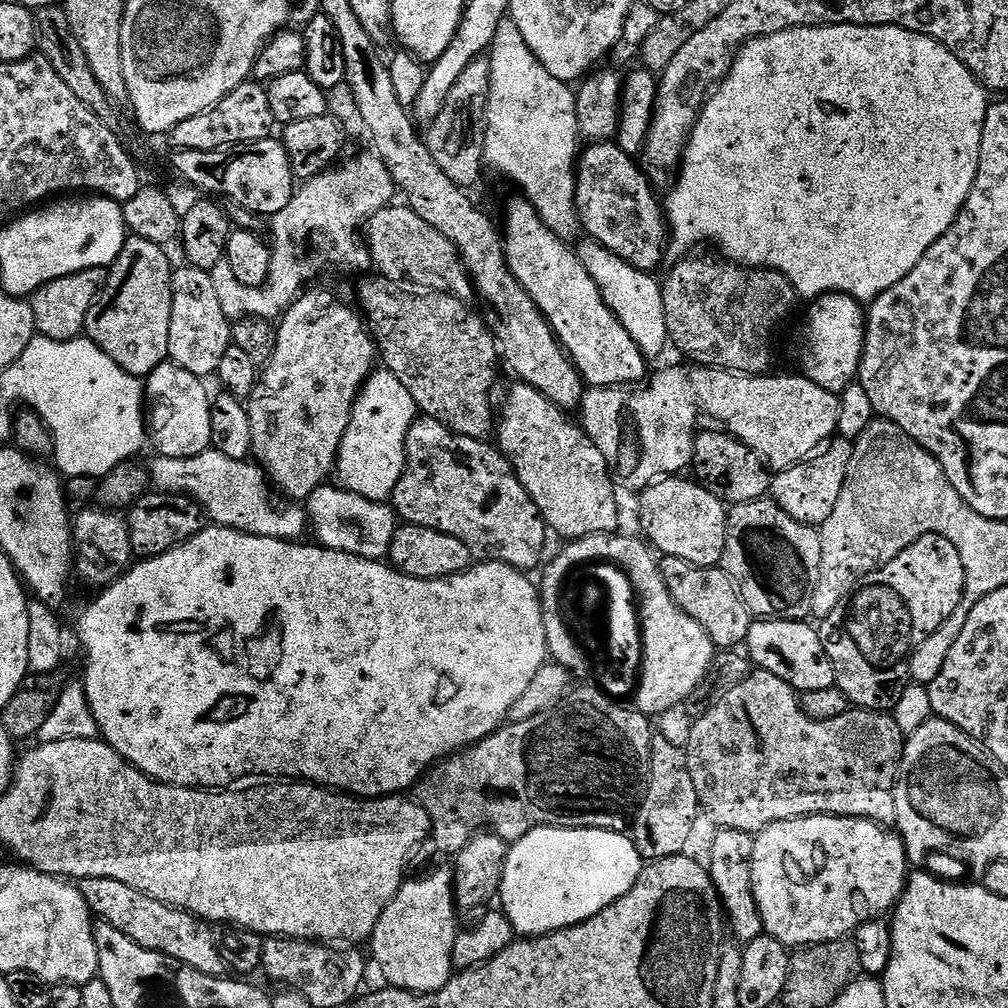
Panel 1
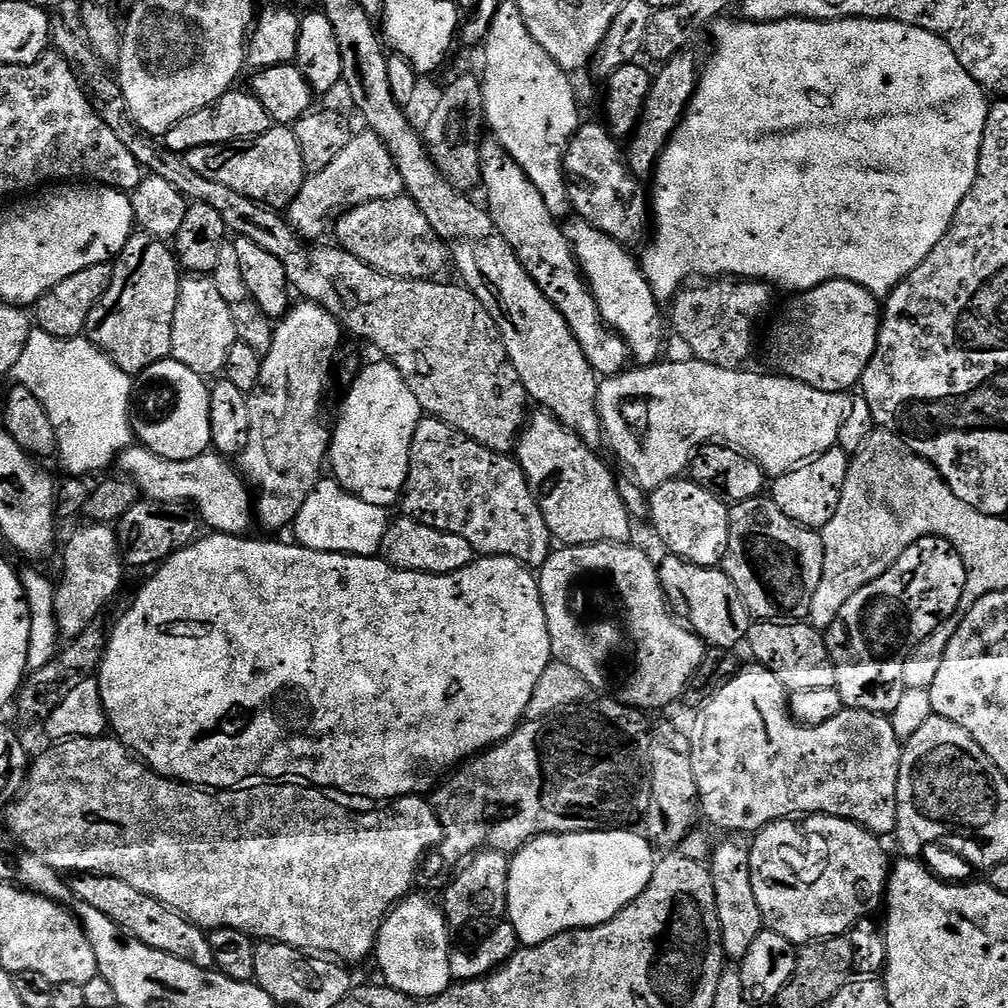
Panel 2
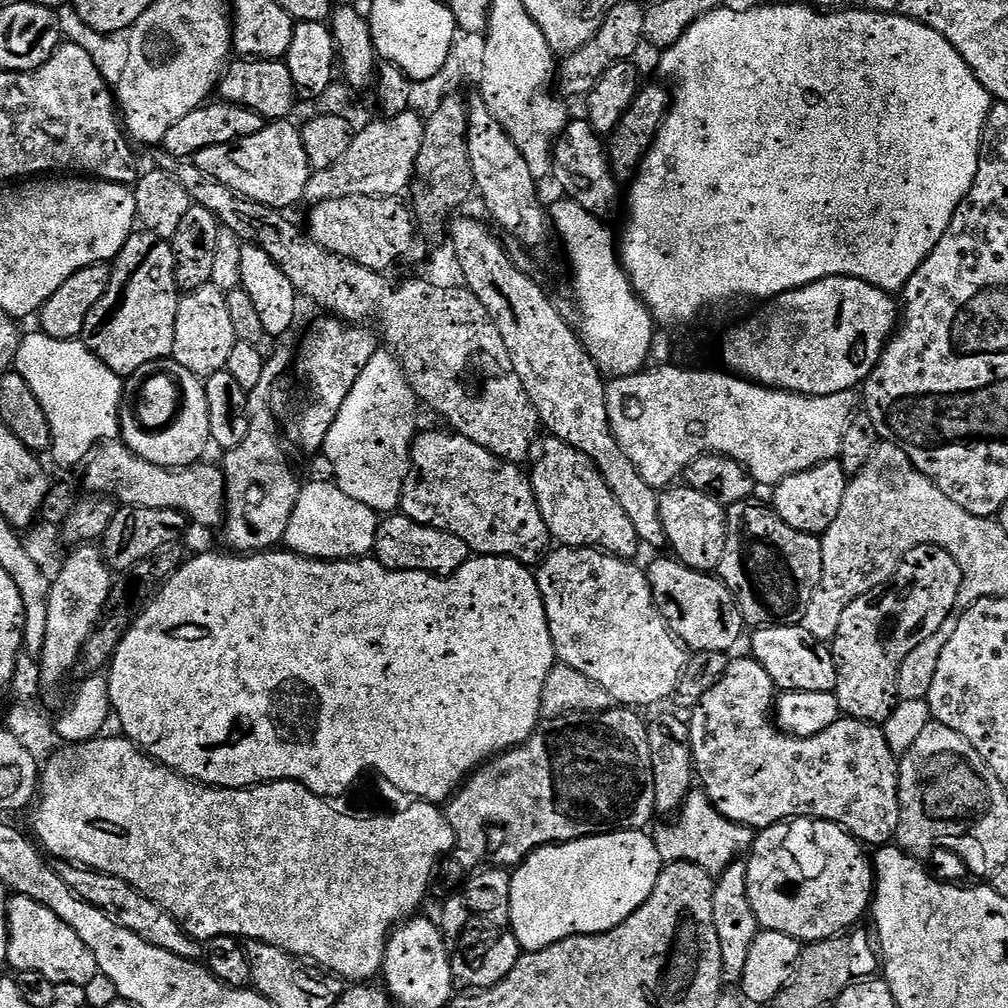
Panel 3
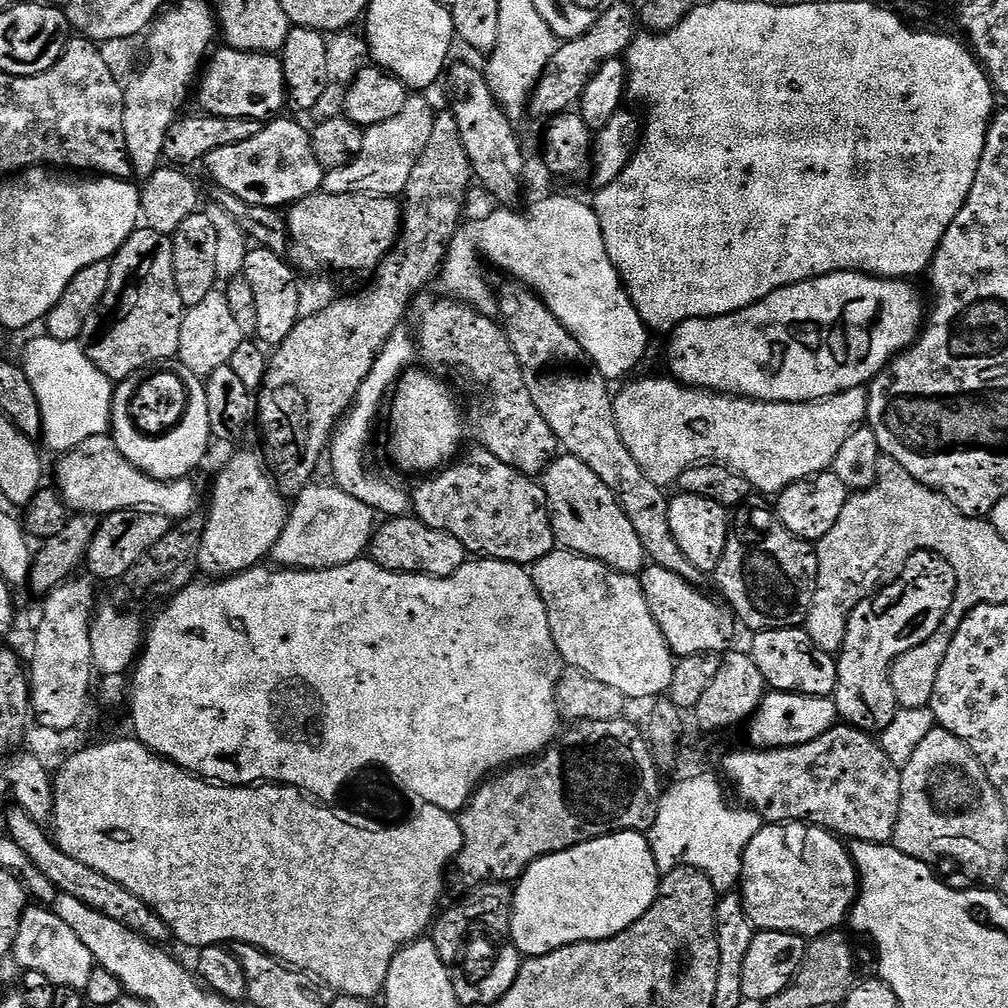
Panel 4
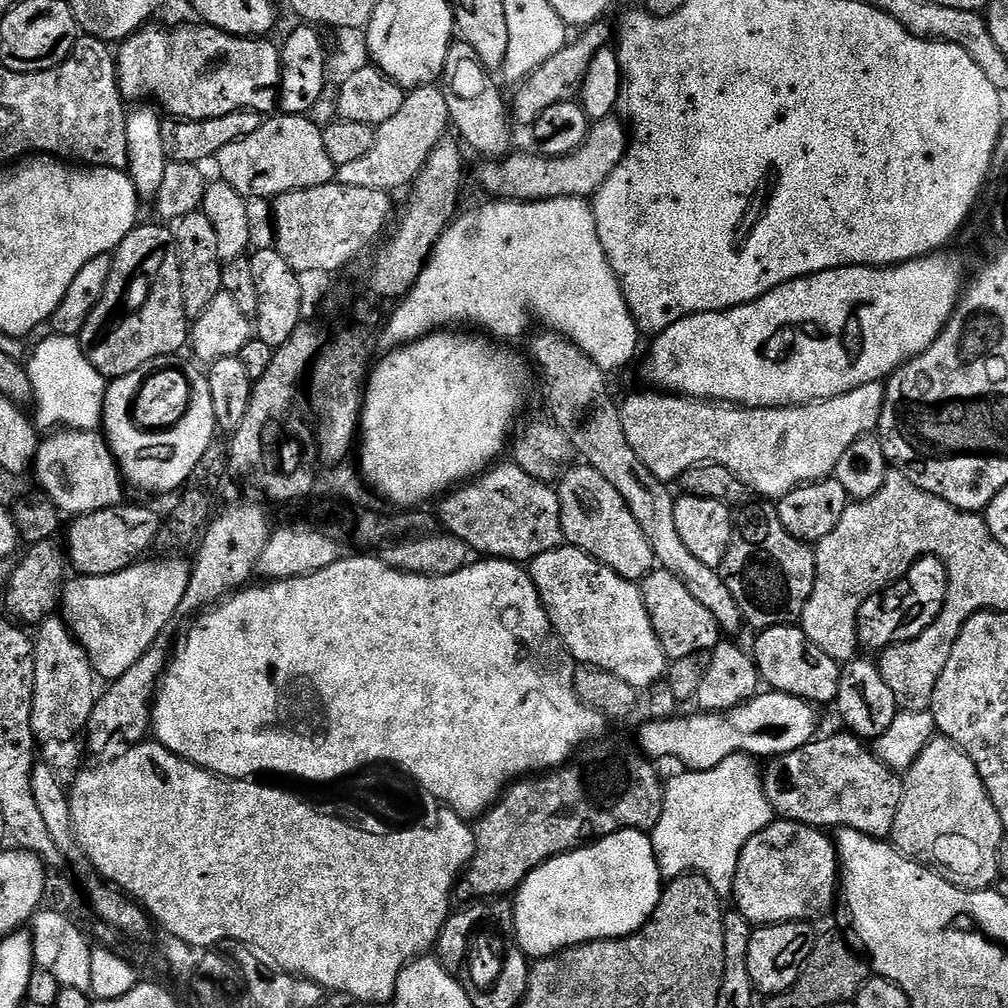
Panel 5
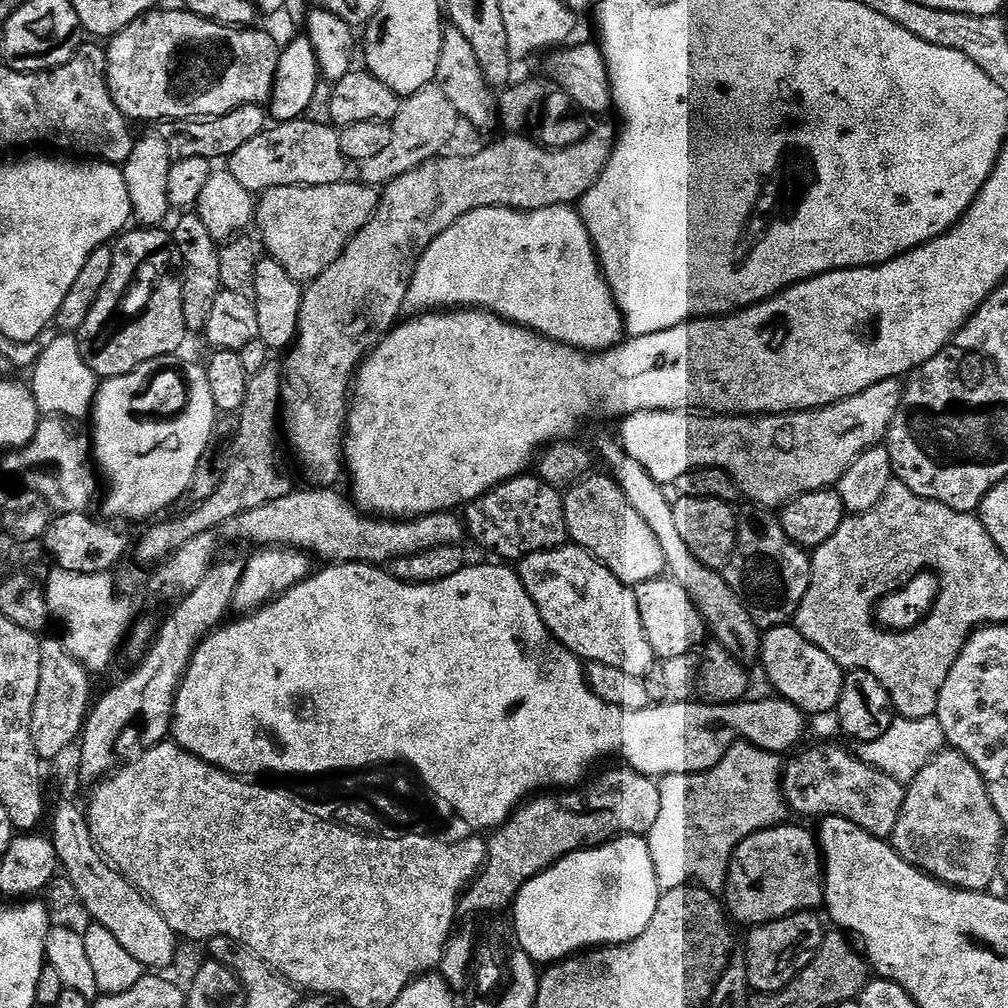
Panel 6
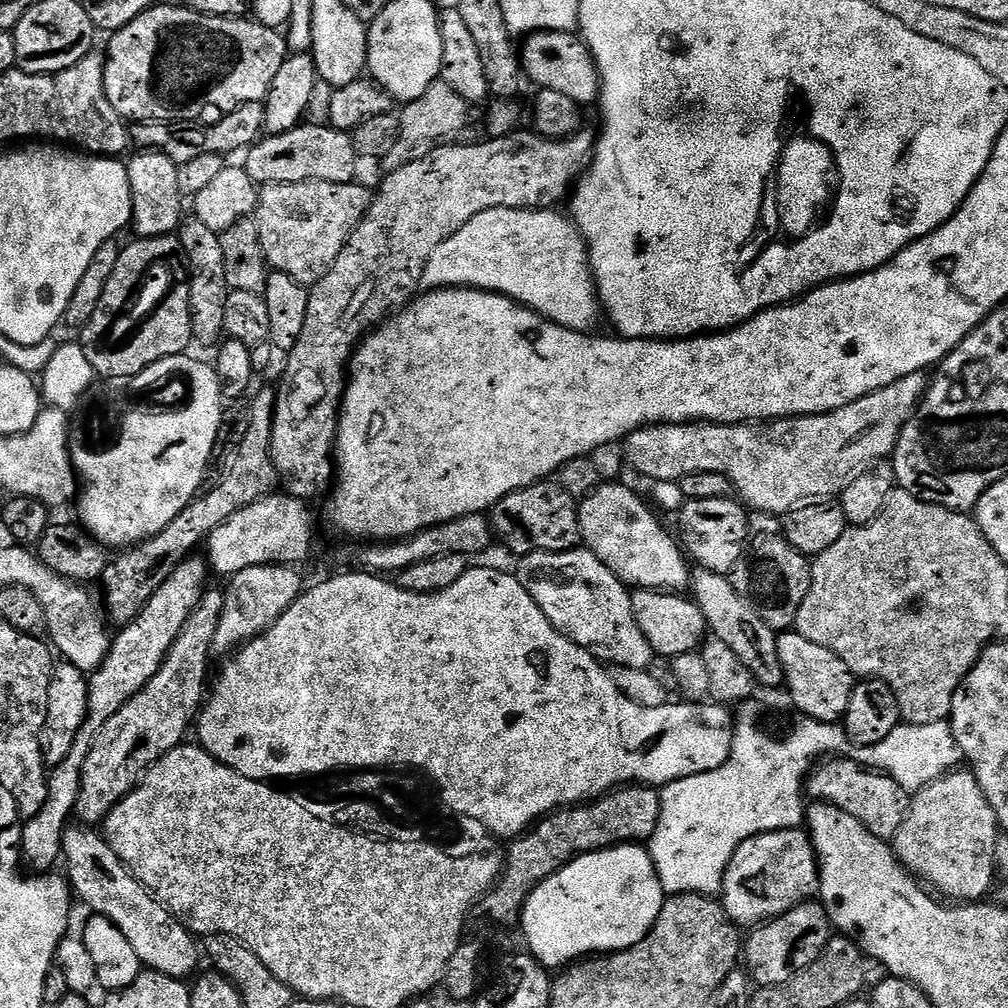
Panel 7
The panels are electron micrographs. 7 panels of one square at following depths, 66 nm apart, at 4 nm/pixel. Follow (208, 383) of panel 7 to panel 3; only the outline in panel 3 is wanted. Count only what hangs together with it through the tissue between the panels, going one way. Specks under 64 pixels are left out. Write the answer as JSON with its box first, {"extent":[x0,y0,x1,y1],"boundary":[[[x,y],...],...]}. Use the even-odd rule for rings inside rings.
{"extent":[120,359,209,468],"boundary":[[[174,359],[155,360],[133,376],[127,377],[124,386],[124,396],[136,396],[136,384],[148,376],[148,372],[176,372],[180,380],[184,380],[184,392],[188,392],[188,408],[184,408],[184,416],[180,416],[180,424],[172,428],[172,432],[164,432],[164,436],[148,436],[148,432],[140,432],[136,428],[136,420],[132,420],[132,412],[128,408],[120,408],[120,436],[122,443],[134,454],[146,458],[146,462],[154,462],[154,466],[163,468],[185,468],[191,464],[199,464],[204,460],[204,451],[209,442],[208,434],[208,403],[206,402],[205,381],[195,376],[186,366],[182,366]]]}

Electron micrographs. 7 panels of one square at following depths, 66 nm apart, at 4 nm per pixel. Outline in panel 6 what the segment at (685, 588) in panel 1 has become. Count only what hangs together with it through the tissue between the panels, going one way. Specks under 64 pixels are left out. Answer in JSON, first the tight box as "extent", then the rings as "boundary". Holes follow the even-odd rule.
{"extent":[634,578,706,662],"boundary":[[[670,578],[651,580],[635,585],[634,591],[638,614],[642,614],[642,630],[646,630],[646,638],[650,638],[650,646],[657,661],[663,662],[678,658],[678,654],[696,652],[705,643],[706,629],[702,614],[696,609],[694,602],[690,602],[686,590],[678,586],[678,582]]]}

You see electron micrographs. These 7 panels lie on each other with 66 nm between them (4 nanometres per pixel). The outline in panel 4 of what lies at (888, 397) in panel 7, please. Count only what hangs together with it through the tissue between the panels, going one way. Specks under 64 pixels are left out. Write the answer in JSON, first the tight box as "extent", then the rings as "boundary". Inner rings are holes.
{"extent":[612,376,868,494],"boundary":[[[664,376],[636,380],[633,384],[625,383],[625,388],[621,392],[617,391],[612,401],[618,434],[622,434],[626,450],[634,454],[634,462],[642,466],[646,478],[661,486],[675,485],[686,469],[701,462],[719,462],[747,478],[757,493],[779,494],[794,482],[829,471],[846,438],[850,438],[852,431],[861,427],[868,418],[867,387],[851,388],[825,400],[807,400],[795,404],[752,400],[749,396],[694,388]]]}

